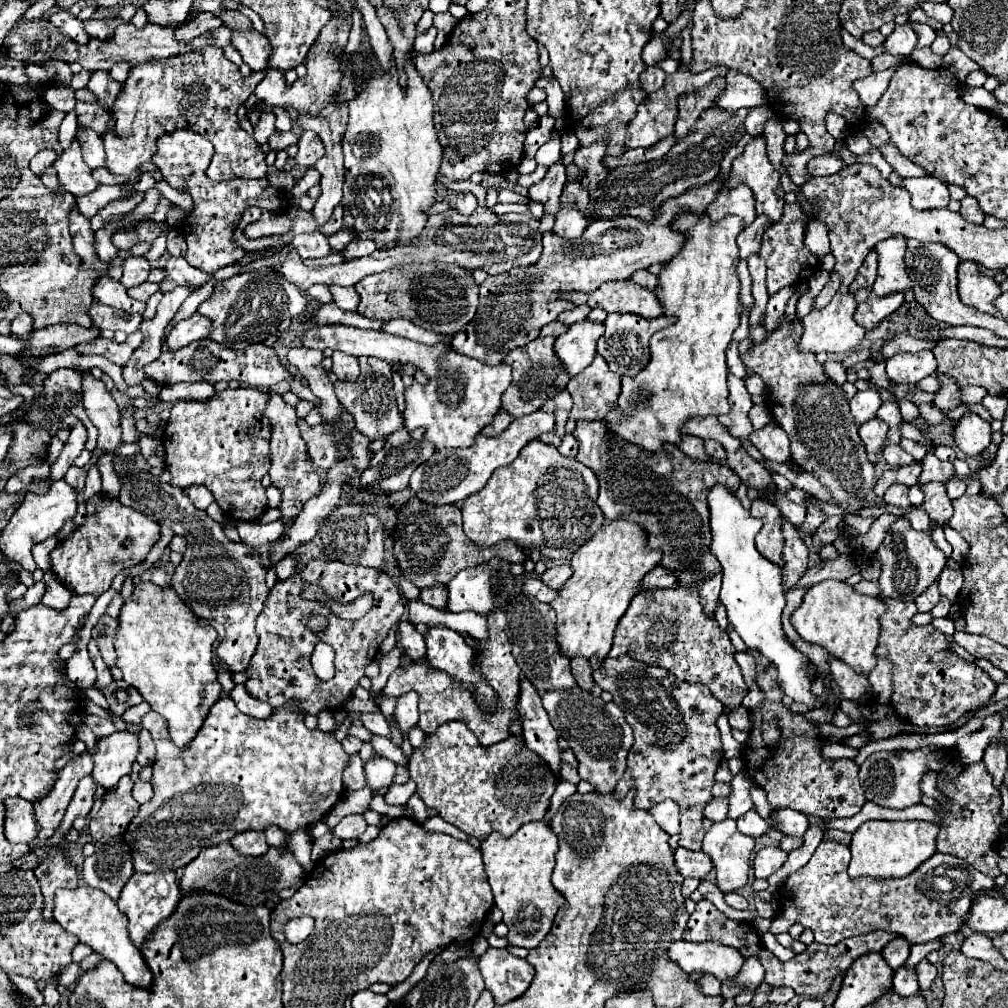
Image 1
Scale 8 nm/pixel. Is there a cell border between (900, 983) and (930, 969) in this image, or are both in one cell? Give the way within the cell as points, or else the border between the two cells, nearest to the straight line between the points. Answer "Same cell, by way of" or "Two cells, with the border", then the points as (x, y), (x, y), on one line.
Two cells, with the border (915, 968), (920, 992)

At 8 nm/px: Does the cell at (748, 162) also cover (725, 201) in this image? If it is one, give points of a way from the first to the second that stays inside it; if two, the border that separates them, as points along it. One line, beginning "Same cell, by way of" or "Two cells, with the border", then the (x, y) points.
Two cells, with the border (748, 143), (744, 148), (744, 153), (733, 161), (732, 173), (728, 184), (731, 187), (736, 187), (741, 183), (747, 184), (752, 189), (753, 194)

